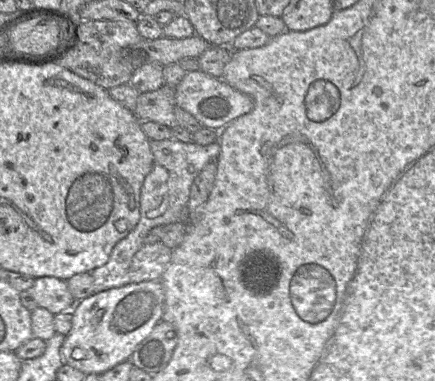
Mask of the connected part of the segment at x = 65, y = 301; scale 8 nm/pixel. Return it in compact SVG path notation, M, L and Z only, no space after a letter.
M56 277L35 278L31 293L39 307L47 309L54 315L70 311L76 303L67 282Z

